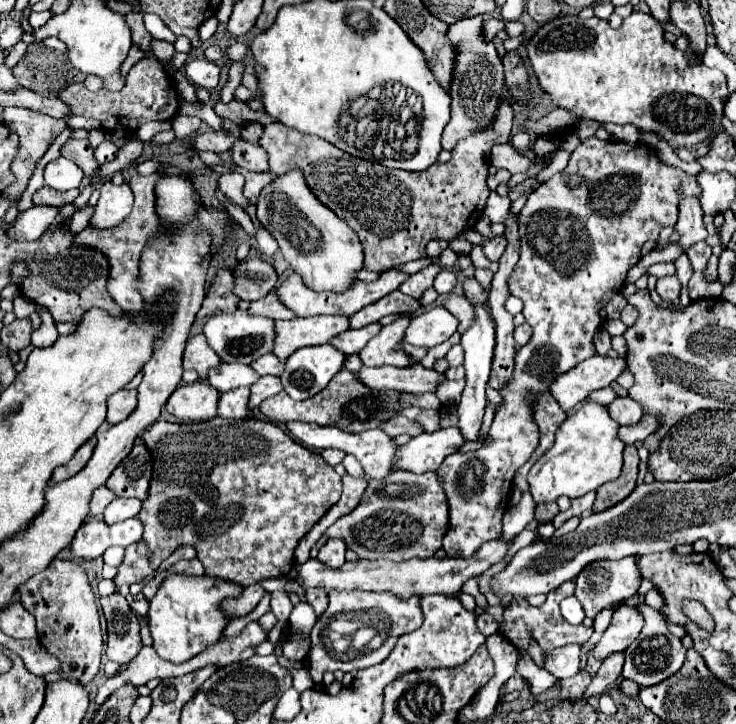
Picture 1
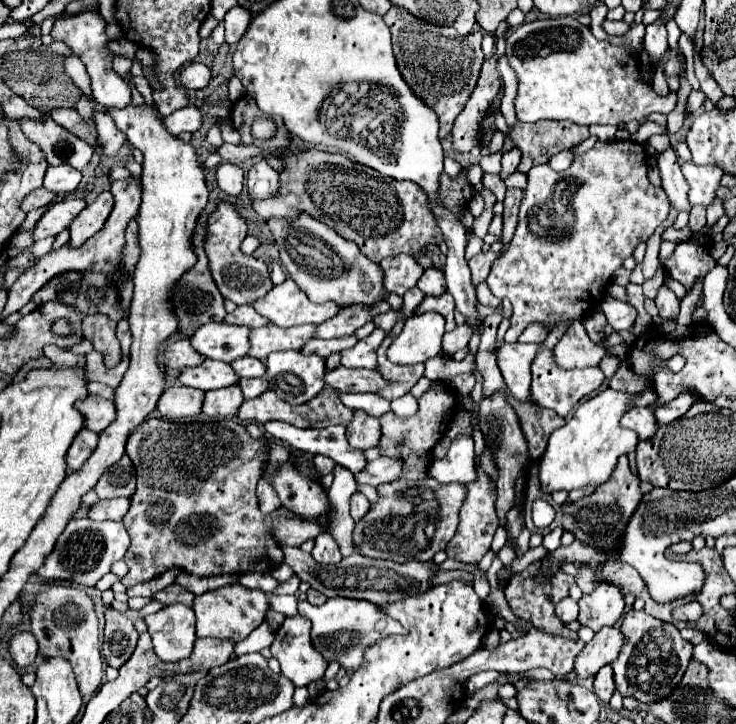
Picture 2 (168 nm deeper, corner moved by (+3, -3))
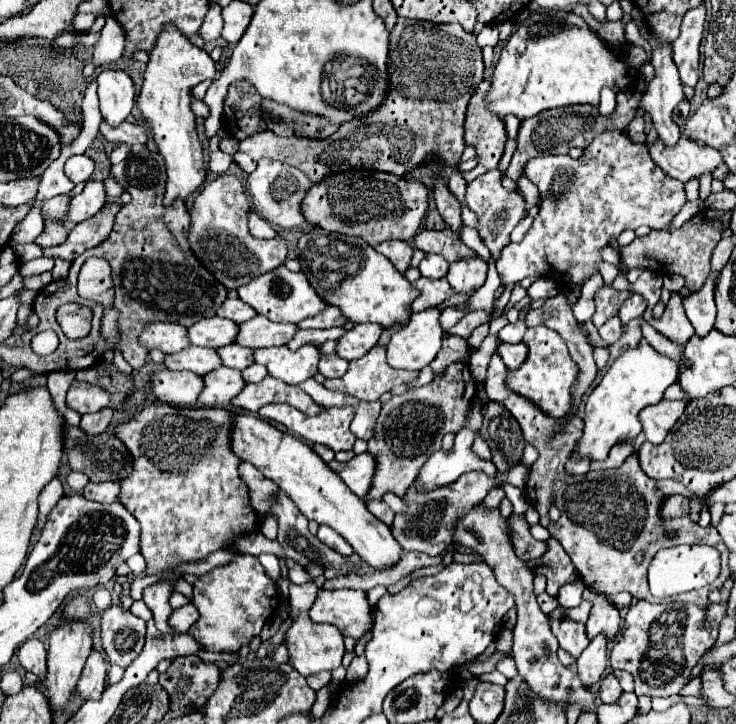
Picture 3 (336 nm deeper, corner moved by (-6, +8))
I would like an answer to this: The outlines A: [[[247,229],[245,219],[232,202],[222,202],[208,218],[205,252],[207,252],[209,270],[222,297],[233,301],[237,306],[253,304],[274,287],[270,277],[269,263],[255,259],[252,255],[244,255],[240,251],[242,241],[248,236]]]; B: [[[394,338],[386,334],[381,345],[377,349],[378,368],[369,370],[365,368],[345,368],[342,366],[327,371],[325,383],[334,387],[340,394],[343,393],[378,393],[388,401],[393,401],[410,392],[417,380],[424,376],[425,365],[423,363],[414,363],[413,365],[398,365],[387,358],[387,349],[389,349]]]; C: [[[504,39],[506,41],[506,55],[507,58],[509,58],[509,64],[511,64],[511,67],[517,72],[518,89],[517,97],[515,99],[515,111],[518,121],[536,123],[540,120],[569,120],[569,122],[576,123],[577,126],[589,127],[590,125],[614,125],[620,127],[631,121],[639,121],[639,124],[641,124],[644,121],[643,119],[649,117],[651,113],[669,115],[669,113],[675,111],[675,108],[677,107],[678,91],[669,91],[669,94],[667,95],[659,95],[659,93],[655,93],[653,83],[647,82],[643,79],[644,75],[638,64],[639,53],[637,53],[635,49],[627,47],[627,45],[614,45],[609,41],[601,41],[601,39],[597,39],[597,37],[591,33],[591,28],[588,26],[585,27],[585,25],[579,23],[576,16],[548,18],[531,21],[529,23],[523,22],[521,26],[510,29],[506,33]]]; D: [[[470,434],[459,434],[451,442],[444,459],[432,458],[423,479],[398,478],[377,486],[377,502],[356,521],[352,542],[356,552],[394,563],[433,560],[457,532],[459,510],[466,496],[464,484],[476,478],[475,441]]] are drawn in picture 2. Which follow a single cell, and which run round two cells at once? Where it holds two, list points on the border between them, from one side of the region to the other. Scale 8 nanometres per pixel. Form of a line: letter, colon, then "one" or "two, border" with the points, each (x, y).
A: one
B: two, border (374, 369), (389, 382), (379, 393)
C: one
D: two, border (428, 474), (443, 483), (459, 482), (463, 484)

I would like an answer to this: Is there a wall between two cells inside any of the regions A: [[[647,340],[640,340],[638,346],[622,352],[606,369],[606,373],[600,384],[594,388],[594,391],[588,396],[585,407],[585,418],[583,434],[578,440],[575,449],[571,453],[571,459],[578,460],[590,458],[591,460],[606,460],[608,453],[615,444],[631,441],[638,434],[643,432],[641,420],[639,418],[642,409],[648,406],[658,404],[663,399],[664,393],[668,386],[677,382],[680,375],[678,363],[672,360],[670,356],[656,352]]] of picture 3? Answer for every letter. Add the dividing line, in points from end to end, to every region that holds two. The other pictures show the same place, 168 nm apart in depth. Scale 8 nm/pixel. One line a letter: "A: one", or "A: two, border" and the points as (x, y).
A: one

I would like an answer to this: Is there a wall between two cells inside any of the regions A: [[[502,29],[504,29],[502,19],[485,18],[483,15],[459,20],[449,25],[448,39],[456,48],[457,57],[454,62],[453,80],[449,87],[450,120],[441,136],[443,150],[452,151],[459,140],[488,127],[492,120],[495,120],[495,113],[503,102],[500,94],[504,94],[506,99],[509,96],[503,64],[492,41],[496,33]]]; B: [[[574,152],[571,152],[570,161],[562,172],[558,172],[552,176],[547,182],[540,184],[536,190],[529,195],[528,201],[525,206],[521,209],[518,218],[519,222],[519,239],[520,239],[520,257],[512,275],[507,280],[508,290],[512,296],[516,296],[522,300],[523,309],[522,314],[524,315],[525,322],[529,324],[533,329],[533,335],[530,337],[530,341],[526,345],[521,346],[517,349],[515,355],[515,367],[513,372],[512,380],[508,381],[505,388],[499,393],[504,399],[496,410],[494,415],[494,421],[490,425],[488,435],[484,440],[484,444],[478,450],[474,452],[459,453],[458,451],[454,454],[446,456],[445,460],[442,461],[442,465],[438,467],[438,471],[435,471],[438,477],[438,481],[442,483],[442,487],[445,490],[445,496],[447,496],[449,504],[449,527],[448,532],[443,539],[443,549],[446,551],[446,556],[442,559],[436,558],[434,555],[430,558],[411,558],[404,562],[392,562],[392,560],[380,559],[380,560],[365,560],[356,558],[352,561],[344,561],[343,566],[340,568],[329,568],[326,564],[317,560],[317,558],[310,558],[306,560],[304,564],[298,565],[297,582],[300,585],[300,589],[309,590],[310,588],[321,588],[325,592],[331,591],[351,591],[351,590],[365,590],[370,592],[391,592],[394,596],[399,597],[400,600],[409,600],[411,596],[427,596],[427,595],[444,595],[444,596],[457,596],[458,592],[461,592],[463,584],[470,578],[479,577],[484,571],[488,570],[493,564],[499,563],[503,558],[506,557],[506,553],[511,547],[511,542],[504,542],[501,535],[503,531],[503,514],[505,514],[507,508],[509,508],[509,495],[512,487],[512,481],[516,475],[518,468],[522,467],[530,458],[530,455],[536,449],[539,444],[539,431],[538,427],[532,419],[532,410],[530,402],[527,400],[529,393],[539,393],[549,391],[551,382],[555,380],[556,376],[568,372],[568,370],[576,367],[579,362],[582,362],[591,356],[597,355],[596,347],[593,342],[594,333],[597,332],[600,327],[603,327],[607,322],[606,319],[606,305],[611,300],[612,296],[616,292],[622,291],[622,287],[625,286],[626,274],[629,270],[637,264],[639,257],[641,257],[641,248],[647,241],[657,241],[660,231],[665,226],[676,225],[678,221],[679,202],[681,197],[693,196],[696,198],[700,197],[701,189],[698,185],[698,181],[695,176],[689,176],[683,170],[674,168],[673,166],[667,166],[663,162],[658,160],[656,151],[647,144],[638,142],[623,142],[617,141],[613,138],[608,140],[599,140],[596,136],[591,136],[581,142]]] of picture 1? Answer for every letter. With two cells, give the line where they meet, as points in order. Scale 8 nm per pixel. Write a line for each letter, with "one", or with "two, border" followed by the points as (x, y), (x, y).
A: two, border (483, 16), (482, 34), (491, 41)
B: two, border (500, 538), (488, 540), (468, 557), (447, 555)

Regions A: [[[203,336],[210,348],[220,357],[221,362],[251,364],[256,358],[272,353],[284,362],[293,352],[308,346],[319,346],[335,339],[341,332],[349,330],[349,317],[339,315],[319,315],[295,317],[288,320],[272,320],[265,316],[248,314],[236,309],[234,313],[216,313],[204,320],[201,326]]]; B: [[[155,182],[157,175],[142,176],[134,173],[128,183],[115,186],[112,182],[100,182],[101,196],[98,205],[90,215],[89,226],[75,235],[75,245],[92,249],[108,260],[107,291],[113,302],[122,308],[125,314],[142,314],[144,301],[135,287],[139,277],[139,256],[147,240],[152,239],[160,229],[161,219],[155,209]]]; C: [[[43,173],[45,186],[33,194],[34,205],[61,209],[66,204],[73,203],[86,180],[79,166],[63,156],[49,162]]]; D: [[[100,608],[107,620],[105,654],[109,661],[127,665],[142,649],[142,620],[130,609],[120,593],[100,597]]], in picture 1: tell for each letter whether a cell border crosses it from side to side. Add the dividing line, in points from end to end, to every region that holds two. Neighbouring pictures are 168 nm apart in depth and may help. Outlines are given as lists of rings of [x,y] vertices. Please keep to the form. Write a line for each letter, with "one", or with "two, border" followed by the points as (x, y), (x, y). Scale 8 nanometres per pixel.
A: two, border (275, 320), (274, 336), (272, 352)
B: two, border (127, 183), (132, 192), (131, 210), (121, 221), (111, 227), (97, 228), (89, 226)
C: two, border (45, 186), (47, 185), (59, 190), (79, 188)
D: one

